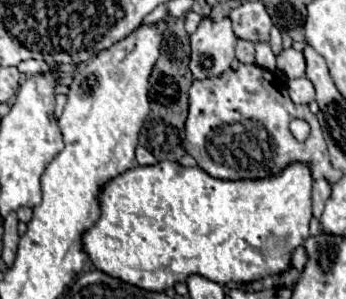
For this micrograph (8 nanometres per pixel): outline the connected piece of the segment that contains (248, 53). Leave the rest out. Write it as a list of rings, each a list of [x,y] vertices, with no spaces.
[[[237,39],[235,55],[237,55],[237,59],[243,61],[243,63],[255,63],[255,49],[253,49],[253,43],[249,43],[249,41],[245,41],[245,39]]]

